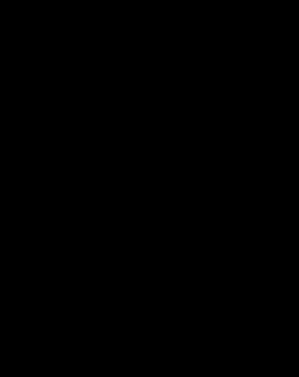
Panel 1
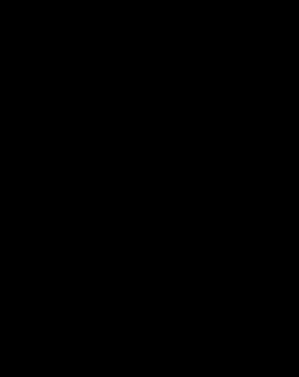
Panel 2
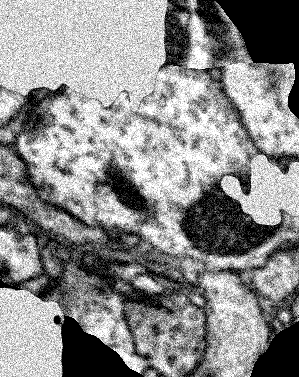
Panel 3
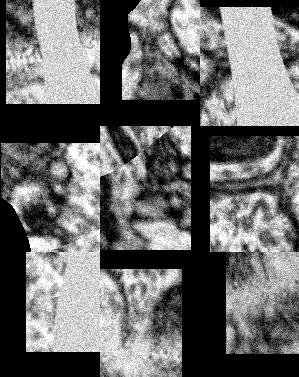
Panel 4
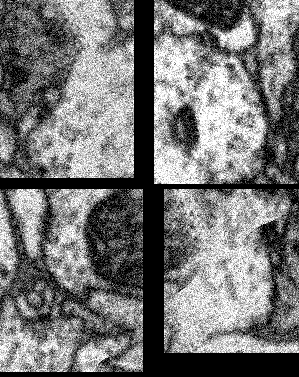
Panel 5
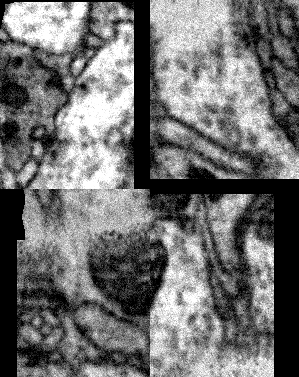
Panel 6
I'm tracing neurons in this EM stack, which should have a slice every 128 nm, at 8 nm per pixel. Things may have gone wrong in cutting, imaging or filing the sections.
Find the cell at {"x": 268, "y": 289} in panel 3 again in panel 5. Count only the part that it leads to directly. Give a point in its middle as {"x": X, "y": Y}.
{"x": 127, "y": 313}

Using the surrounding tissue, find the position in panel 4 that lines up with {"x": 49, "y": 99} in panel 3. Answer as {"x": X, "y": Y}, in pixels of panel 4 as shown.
{"x": 215, "y": 203}

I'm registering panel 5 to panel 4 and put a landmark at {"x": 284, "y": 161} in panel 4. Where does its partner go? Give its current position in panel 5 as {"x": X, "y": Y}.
{"x": 253, "y": 38}

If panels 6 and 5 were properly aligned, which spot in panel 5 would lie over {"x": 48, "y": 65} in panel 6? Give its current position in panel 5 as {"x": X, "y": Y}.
{"x": 56, "y": 27}

